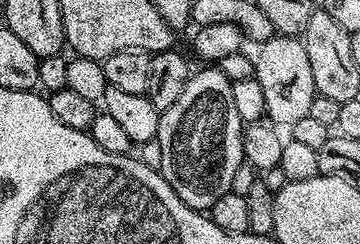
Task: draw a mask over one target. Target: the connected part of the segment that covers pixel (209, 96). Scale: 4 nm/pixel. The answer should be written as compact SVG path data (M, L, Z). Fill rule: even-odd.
M204 66L186 82L186 90L182 90L178 102L160 113L160 125L155 140L161 144L162 164L159 170L164 180L172 187L174 194L186 202L186 206L197 210L210 210L222 194L231 192L234 174L238 174L238 166L244 163L242 138L245 122L238 118L238 109L234 106L234 90L232 81L216 66Z

